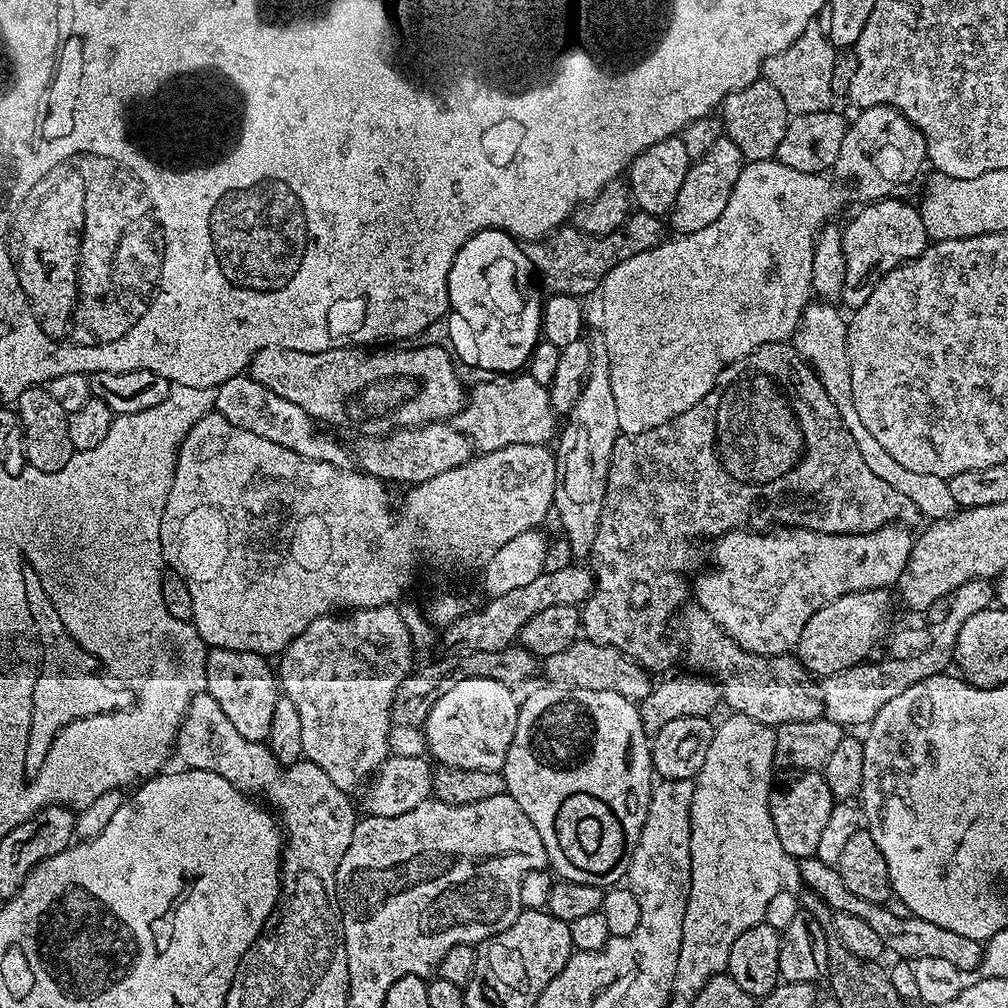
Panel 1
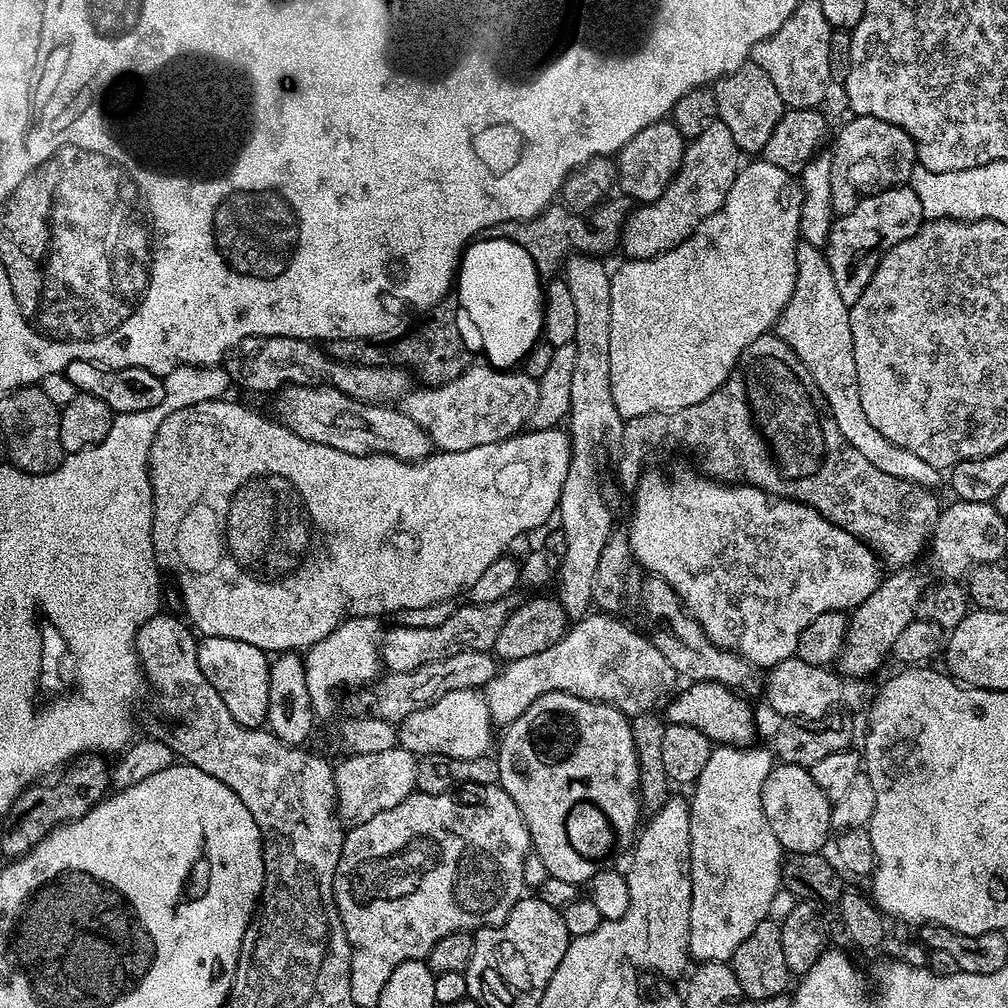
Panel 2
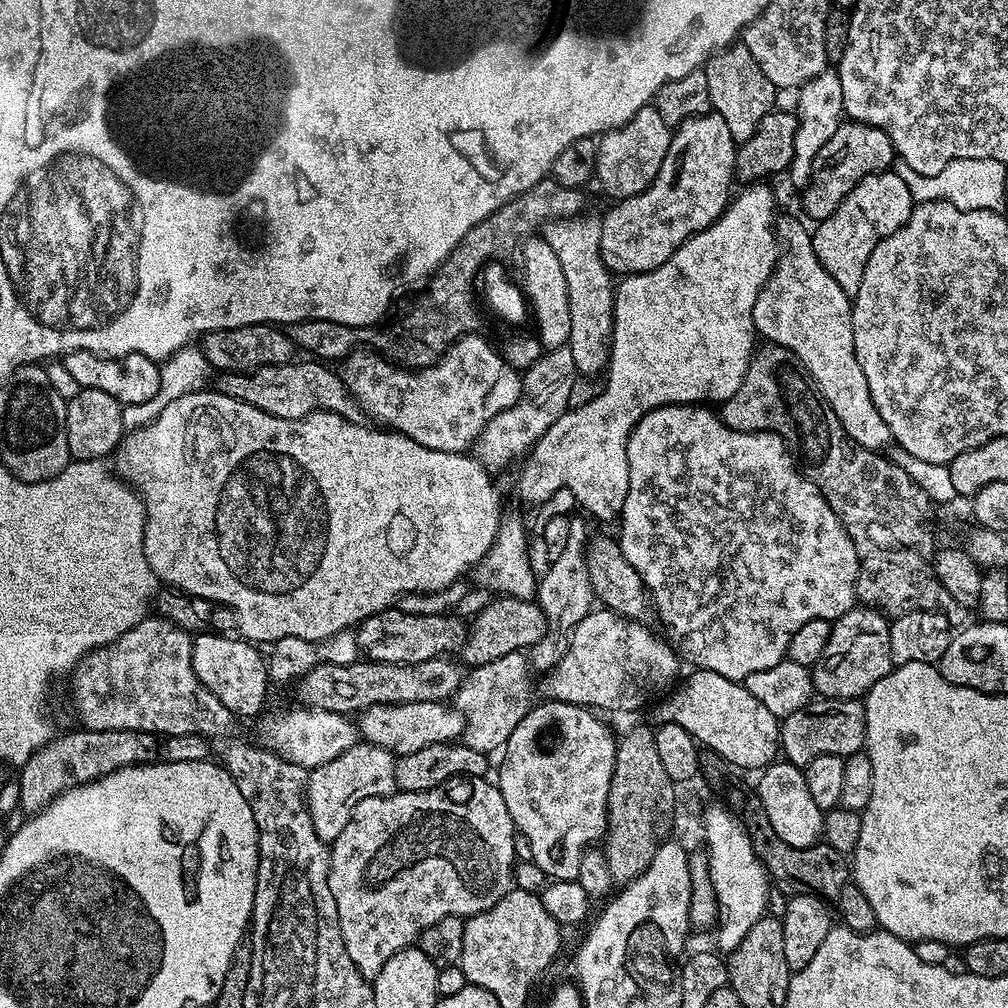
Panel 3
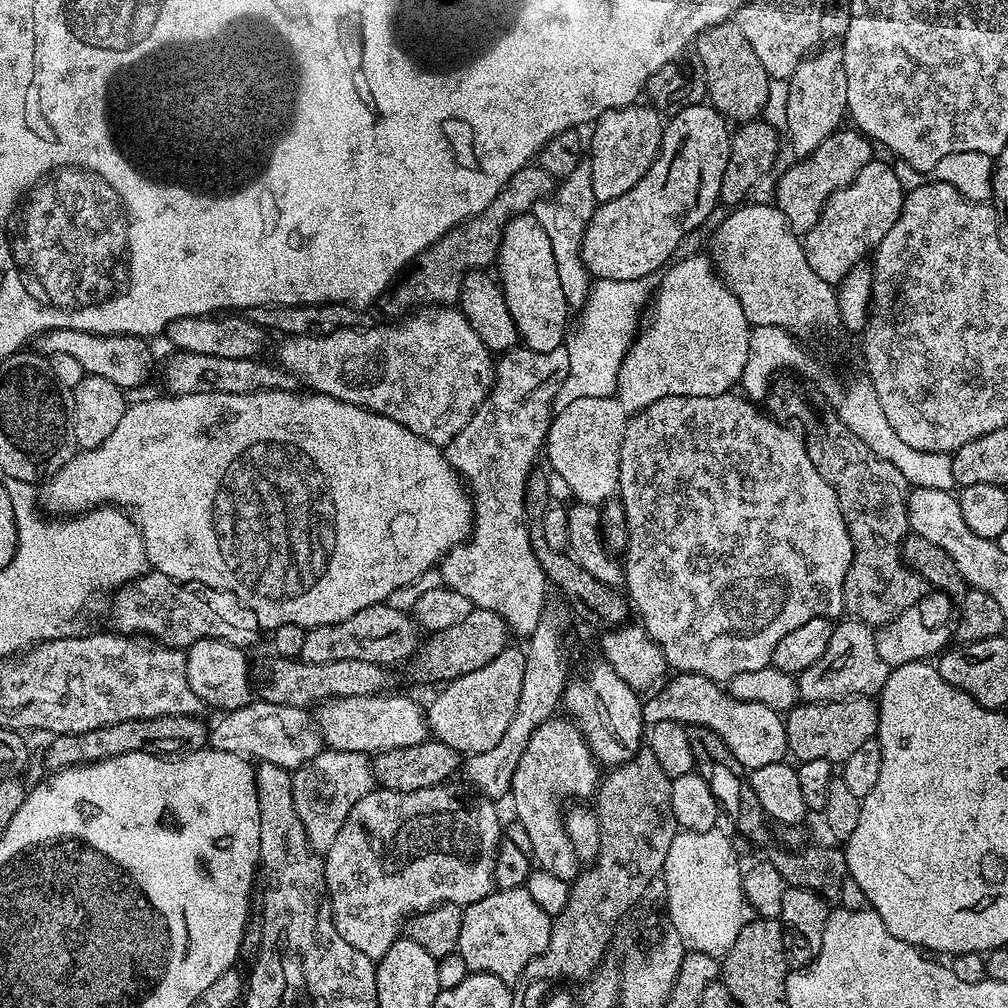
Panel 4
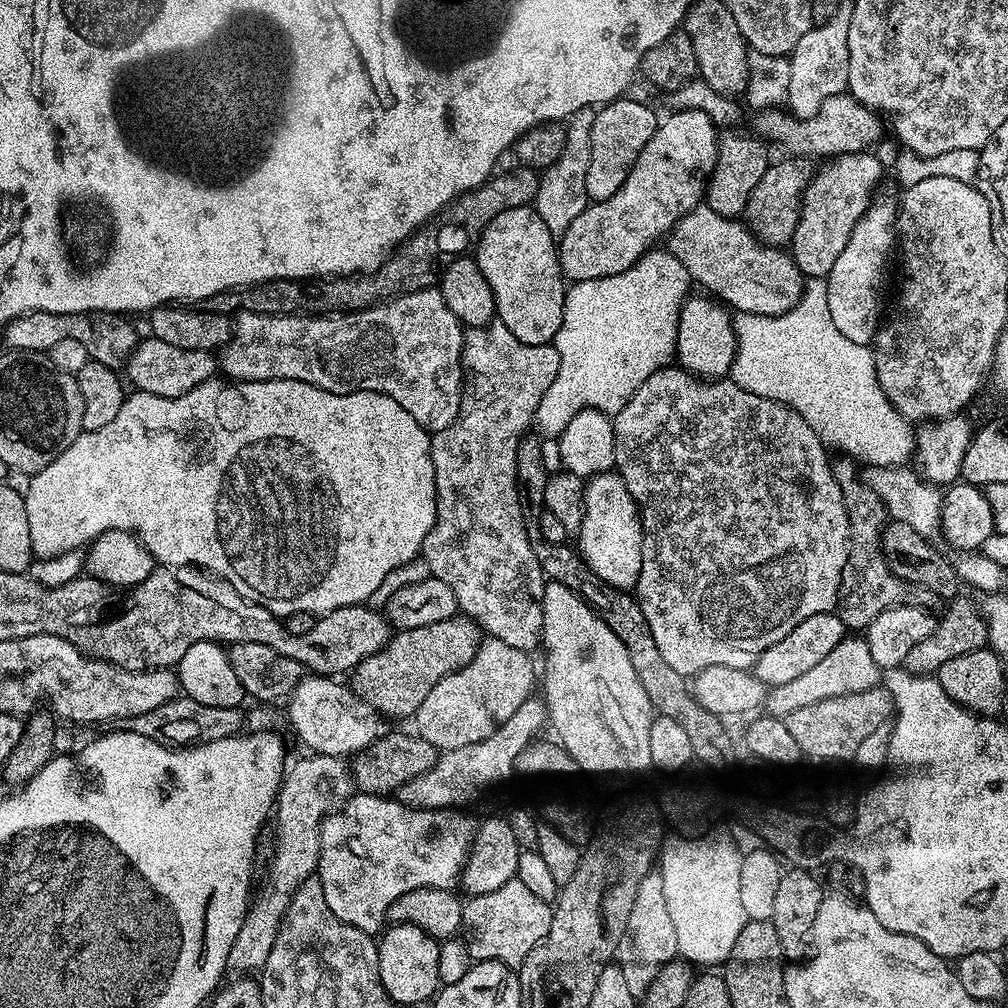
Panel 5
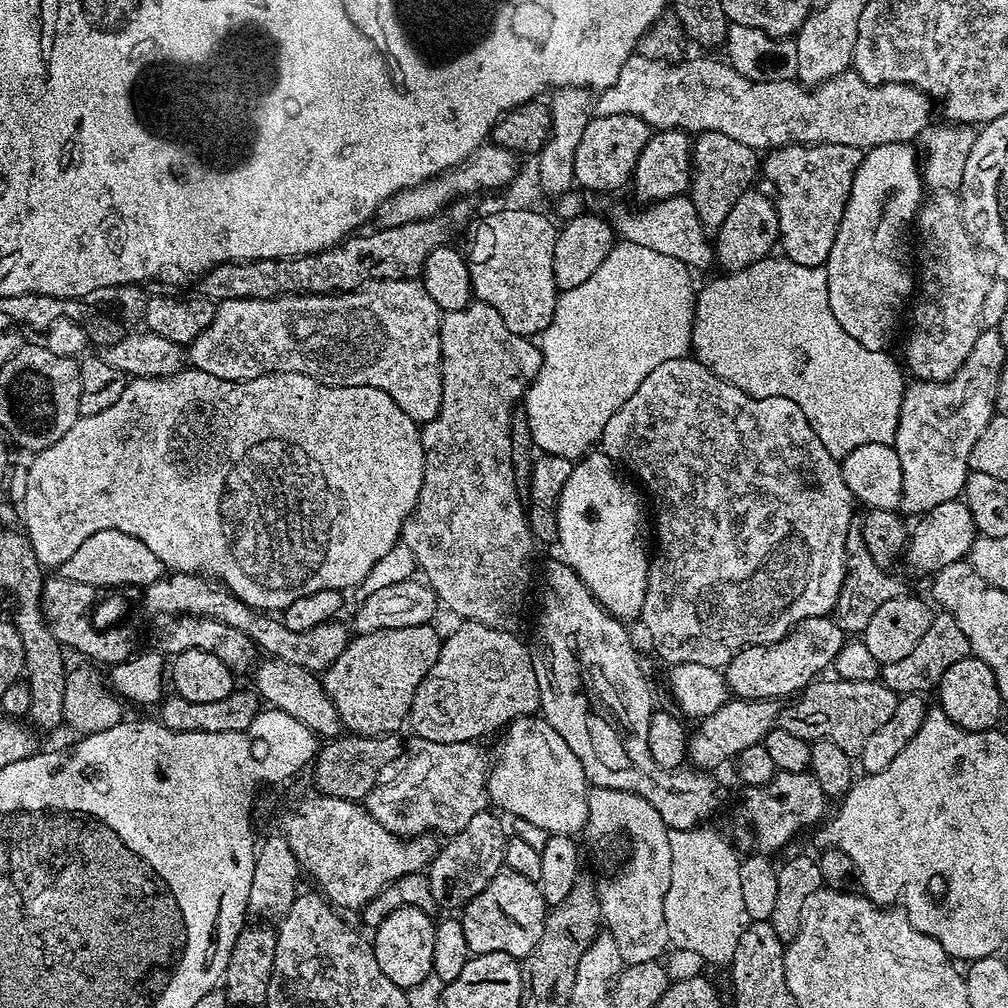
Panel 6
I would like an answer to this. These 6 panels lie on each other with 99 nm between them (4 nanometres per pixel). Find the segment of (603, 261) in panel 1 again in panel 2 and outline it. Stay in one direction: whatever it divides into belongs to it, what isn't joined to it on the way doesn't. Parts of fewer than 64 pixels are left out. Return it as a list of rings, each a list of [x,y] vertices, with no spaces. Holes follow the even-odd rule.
[[[609,198],[604,200],[598,207],[592,209],[590,213],[590,219],[592,221],[587,224],[585,217],[581,213],[573,212],[571,208],[567,206],[549,206],[540,213],[539,216],[535,216],[533,220],[521,220],[519,222],[514,220],[507,220],[505,224],[499,225],[498,232],[501,237],[507,237],[509,240],[520,244],[529,252],[530,258],[536,263],[537,268],[541,273],[552,272],[561,267],[562,262],[567,261],[570,254],[591,254],[597,258],[603,257],[603,252],[608,252],[613,247],[614,249],[619,245],[620,233],[624,231],[624,221],[628,219],[630,215],[630,207],[628,208],[629,201],[624,198],[620,198],[620,201],[616,201],[615,198]]]

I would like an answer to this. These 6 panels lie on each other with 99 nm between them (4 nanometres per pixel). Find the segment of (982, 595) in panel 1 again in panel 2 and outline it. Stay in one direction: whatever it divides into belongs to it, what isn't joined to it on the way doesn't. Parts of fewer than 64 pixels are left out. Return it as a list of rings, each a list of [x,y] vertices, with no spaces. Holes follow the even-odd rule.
[[[795,658],[778,662],[767,669],[766,679],[762,684],[763,695],[768,695],[768,704],[780,718],[799,718],[817,720],[829,715],[841,704],[841,709],[860,708],[871,705],[874,699],[874,688],[864,678],[849,678],[840,675],[831,667],[810,666],[810,662],[802,662]]]

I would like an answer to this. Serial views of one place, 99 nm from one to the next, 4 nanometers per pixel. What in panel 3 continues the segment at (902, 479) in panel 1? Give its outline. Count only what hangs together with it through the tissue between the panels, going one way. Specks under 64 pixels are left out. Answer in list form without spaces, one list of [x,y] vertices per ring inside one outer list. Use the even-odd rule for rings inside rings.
[[[784,215],[777,219],[776,235],[781,245],[788,244],[788,249],[781,251],[767,287],[756,300],[754,327],[767,343],[782,346],[800,359],[825,402],[834,410],[838,422],[842,422],[842,430],[846,430],[855,444],[880,452],[893,443],[893,438],[890,426],[882,422],[878,406],[874,406],[870,398],[870,386],[854,350],[852,300],[842,286],[826,274],[826,266],[818,262],[812,232],[801,220]]]

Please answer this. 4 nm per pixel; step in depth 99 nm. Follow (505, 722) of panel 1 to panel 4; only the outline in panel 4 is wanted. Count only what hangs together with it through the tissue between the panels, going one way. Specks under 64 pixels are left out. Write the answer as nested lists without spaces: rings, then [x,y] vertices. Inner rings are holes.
[[[392,695],[325,700],[314,712],[321,741],[334,750],[375,754],[402,746],[418,746],[422,741],[429,739],[425,709],[419,708],[408,696]]]

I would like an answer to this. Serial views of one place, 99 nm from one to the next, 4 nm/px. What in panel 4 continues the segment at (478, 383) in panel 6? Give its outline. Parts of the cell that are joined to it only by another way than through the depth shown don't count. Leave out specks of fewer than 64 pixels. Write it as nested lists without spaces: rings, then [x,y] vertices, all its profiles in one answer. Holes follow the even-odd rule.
[[[517,346],[511,352],[503,353],[494,364],[494,380],[484,403],[477,408],[466,426],[446,446],[450,466],[460,475],[466,485],[472,502],[472,535],[457,548],[452,548],[440,561],[438,569],[445,585],[465,598],[470,598],[473,608],[494,610],[508,625],[513,637],[531,637],[538,630],[546,597],[550,592],[545,581],[542,566],[530,546],[527,526],[524,524],[523,494],[526,492],[527,478],[534,471],[532,463],[536,455],[541,455],[548,438],[548,428],[552,424],[556,395],[566,382],[570,370],[570,354],[567,347],[549,352],[535,352]]]

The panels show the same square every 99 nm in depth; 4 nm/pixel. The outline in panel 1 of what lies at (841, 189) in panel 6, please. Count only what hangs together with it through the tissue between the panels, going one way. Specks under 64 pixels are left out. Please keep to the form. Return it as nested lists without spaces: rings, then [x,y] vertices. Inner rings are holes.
[[[881,198],[865,203],[864,209],[848,225],[843,225],[842,254],[846,258],[846,278],[840,297],[845,309],[861,308],[886,273],[922,255],[930,243],[926,226],[922,226],[919,207],[896,199]]]

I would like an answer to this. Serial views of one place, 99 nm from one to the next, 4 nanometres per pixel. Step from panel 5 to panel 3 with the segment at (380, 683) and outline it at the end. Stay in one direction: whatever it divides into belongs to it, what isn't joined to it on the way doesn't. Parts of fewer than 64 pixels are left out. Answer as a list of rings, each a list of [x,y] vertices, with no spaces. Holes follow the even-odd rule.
[[[513,596],[494,598],[486,610],[471,621],[470,635],[462,649],[463,663],[472,668],[481,668],[490,662],[498,662],[498,658],[506,658],[506,654],[531,650],[544,637],[547,629],[546,614],[533,599],[519,600]]]

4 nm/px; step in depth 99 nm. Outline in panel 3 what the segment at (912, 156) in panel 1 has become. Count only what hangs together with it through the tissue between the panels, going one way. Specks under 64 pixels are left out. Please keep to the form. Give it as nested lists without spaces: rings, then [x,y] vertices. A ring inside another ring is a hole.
[[[855,122],[841,124],[834,138],[830,138],[830,142],[822,146],[816,159],[816,172],[819,175],[809,183],[803,193],[804,208],[809,216],[807,219],[816,220],[815,222],[829,220],[838,210],[838,206],[842,206],[844,199],[854,190],[854,186],[862,182],[862,178],[889,171],[893,167],[892,160],[894,161],[892,143],[890,138],[886,138],[886,134],[882,134],[882,130],[869,124]]]

